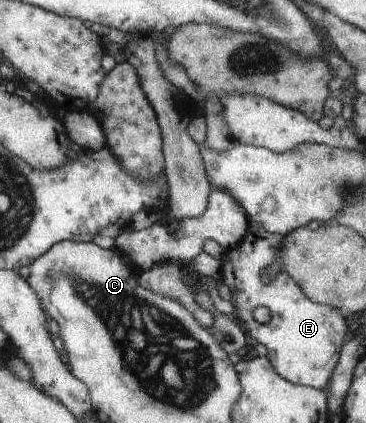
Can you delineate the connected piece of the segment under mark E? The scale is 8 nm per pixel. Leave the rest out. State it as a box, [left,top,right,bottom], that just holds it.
[221,224,347,391]

